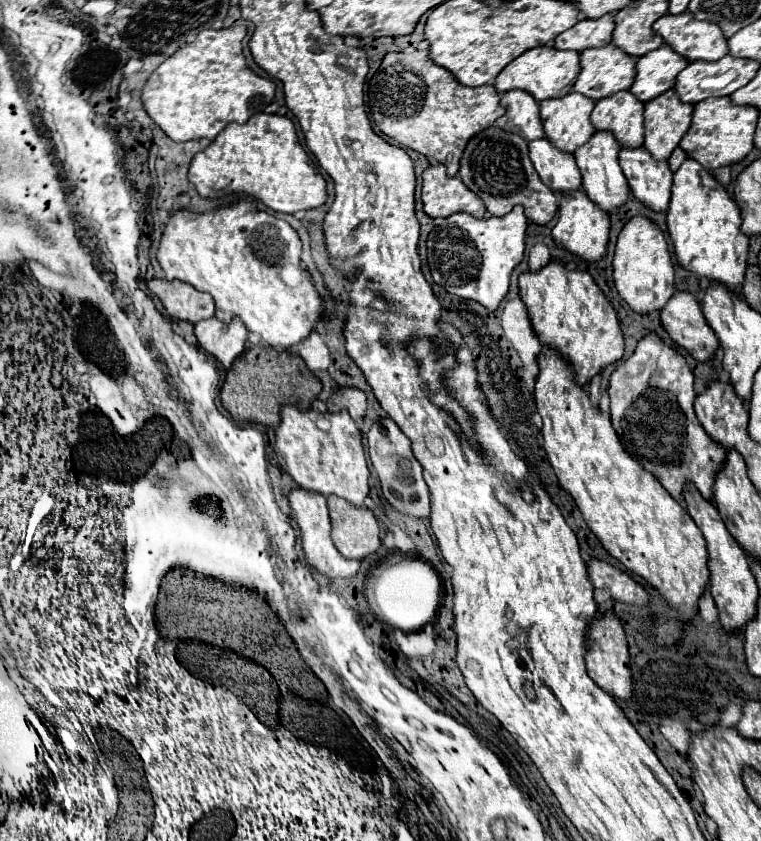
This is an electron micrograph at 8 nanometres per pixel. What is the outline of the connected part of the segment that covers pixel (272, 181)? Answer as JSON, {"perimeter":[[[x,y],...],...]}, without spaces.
{"perimeter":[[[255,113],[245,125],[229,123],[207,149],[191,159],[187,179],[203,197],[241,191],[263,201],[269,209],[283,213],[315,209],[327,199],[325,179],[309,163],[309,155],[301,147],[291,119],[269,113]]]}

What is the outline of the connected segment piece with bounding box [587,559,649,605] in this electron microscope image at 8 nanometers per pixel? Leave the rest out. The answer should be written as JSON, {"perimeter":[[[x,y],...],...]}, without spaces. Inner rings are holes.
{"perimeter":[[[591,559],[587,563],[587,577],[595,587],[609,589],[611,597],[617,601],[625,601],[633,605],[645,605],[649,601],[649,593],[637,581],[633,581],[625,571],[605,561]]]}

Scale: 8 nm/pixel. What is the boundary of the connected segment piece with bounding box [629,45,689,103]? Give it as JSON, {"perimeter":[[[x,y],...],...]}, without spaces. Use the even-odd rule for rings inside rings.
{"perimeter":[[[663,45],[643,57],[637,59],[635,67],[635,83],[629,89],[639,101],[647,103],[661,93],[673,89],[675,77],[687,67],[689,63],[677,55],[671,47]]]}

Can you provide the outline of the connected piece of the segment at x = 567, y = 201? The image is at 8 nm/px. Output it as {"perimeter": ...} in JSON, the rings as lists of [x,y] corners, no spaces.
{"perimeter":[[[583,191],[569,193],[569,195],[561,197],[559,221],[553,227],[551,235],[553,235],[553,241],[557,247],[581,257],[587,263],[599,261],[599,259],[603,259],[603,255],[607,251],[607,243],[609,243],[609,215],[605,211],[601,211],[593,201],[589,201],[589,197]]]}

